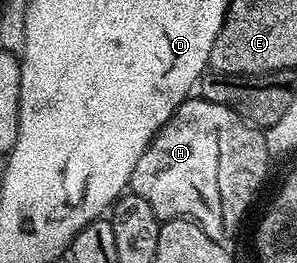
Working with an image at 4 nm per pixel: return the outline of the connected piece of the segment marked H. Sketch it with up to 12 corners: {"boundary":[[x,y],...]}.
{"boundary":[[191,95],[129,188],[213,241],[266,177],[265,139]]}

